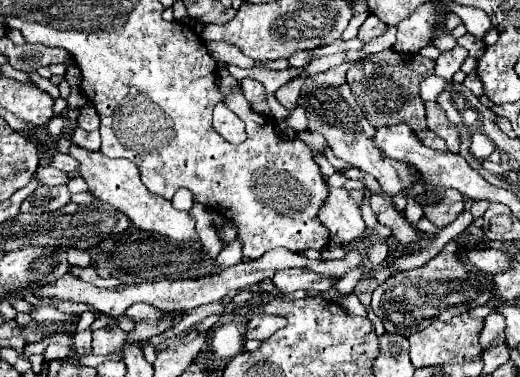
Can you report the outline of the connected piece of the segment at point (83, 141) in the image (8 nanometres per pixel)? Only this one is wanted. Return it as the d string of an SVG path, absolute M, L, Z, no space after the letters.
M77 128L73 134L73 142L85 150L99 150L101 138L99 132L85 132L83 128Z

